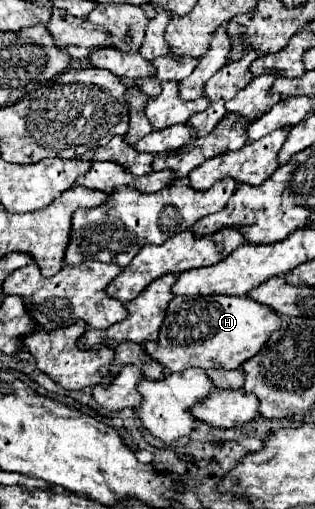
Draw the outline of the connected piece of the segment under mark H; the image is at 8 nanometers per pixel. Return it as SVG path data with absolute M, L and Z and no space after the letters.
M175 296L165 312L157 342L145 342L145 352L163 366L165 374L183 372L187 368L223 368L237 370L245 360L255 356L265 340L277 330L281 318L263 304L247 296Z

